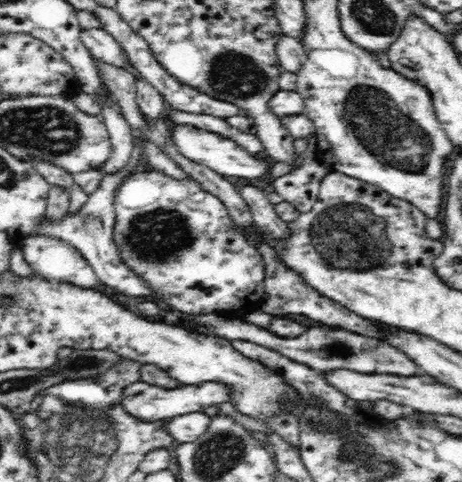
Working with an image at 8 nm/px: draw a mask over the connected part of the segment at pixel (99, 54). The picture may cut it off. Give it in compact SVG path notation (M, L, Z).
M103 28L82 30L80 39L95 59L128 71L134 69L120 44Z

